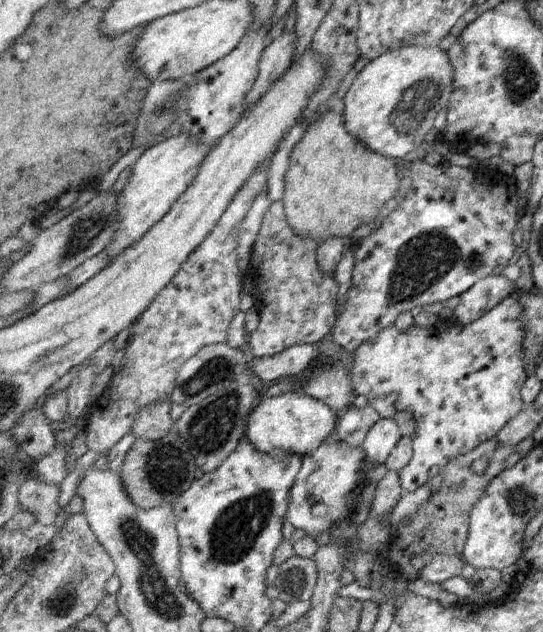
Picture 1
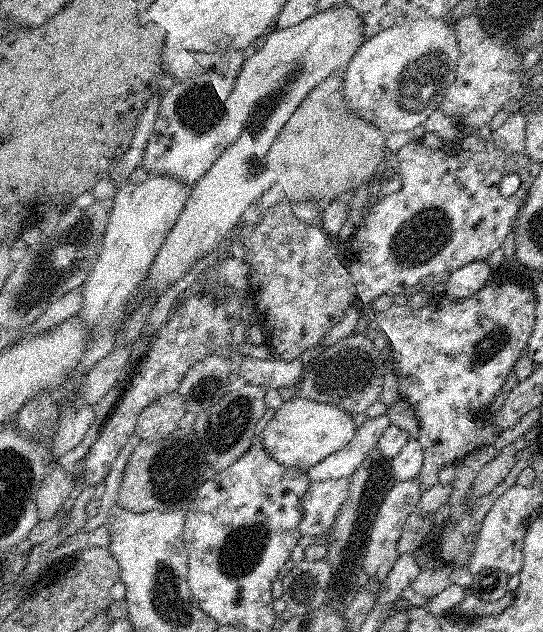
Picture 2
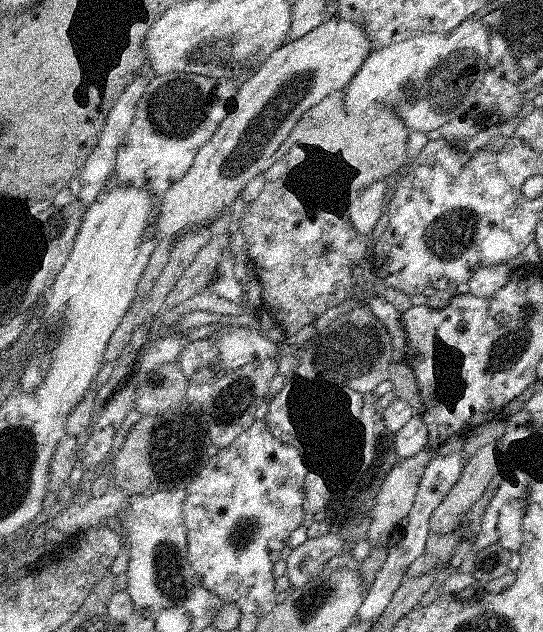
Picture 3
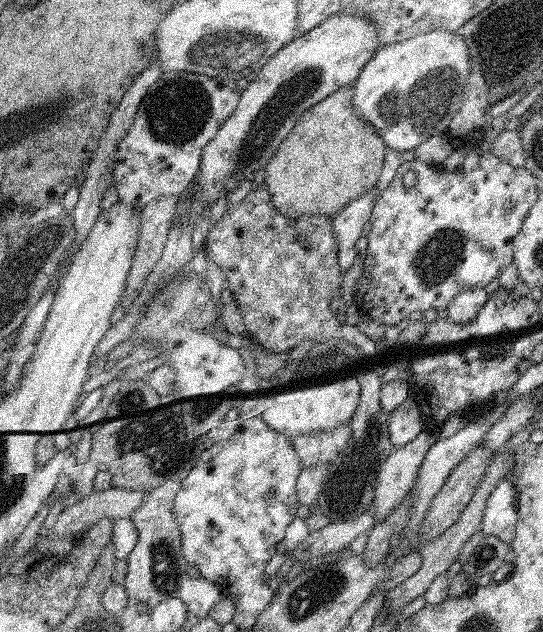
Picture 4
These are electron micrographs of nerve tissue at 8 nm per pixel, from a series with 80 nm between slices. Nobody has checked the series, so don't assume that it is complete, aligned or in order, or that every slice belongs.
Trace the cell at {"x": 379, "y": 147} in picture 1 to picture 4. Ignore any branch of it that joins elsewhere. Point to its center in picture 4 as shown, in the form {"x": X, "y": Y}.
{"x": 411, "y": 91}

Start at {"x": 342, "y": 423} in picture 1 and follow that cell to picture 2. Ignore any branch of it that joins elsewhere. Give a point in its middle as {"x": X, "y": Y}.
{"x": 343, "y": 465}

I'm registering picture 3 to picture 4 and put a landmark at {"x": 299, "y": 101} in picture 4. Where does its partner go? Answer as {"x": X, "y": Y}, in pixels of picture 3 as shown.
{"x": 296, "y": 100}

